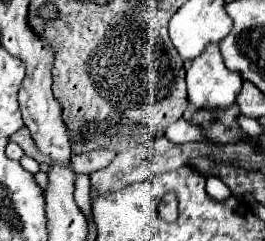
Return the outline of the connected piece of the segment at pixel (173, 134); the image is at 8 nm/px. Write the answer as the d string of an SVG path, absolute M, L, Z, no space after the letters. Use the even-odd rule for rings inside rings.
M178 119L168 127L166 135L172 143L188 143L188 141L204 141L204 129L192 125L188 119Z

